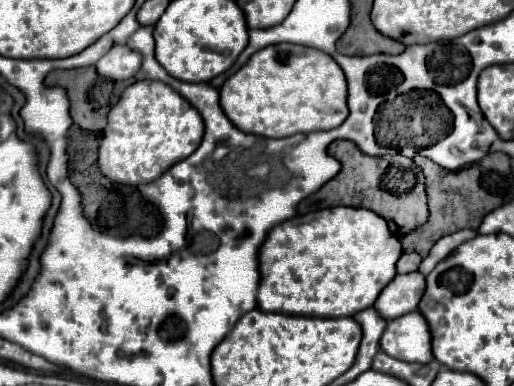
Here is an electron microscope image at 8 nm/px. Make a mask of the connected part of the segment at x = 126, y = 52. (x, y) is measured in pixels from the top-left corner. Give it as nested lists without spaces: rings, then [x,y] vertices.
[[[112,46],[98,60],[98,74],[110,80],[128,80],[132,78],[142,64],[142,56],[128,46]]]

